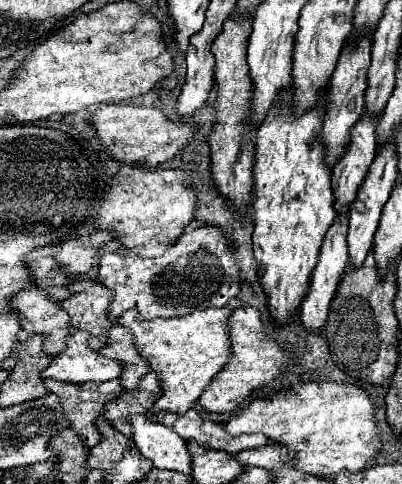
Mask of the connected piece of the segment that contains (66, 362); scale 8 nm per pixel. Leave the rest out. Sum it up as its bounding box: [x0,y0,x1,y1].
[42,331,120,385]

